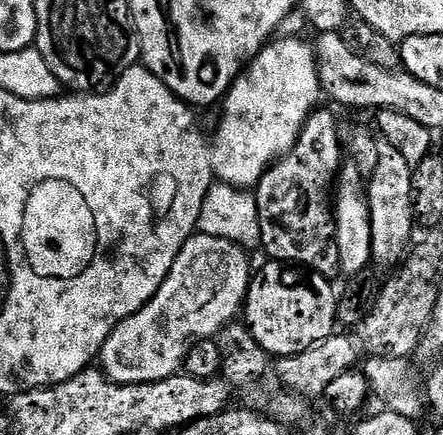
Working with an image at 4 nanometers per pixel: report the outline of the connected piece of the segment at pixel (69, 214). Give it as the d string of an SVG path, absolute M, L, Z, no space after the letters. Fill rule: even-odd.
M47 182L39 186L27 200L27 218L21 218L21 250L27 250L27 264L41 264L45 248L55 230L57 248L99 248L97 226L91 224L91 216L83 198L63 182Z

